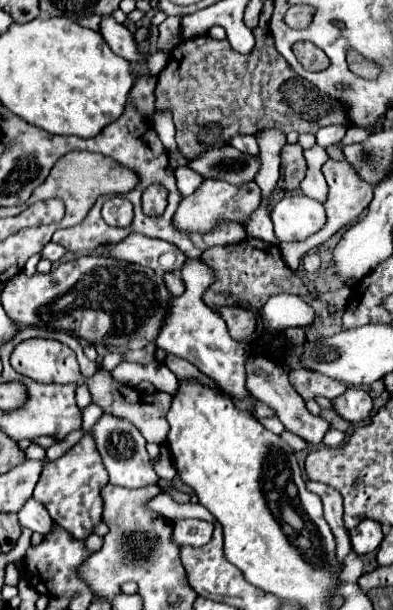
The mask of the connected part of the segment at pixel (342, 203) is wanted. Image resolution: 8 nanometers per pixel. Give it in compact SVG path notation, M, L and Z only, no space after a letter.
M328 160L328 162L322 166L322 174L324 174L324 178L326 178L326 182L328 182L328 188L330 188L328 204L326 204L326 224L324 224L324 228L320 228L318 232L314 232L312 236L308 236L308 238L302 240L302 242L280 244L282 258L284 258L284 262L286 262L292 270L298 270L300 260L302 260L302 256L304 256L308 250L320 246L320 244L326 242L332 234L336 234L338 230L348 226L350 222L354 222L354 220L362 214L362 210L368 208L368 204L370 204L370 200L372 200L374 184L362 180L360 174L358 174L358 172L356 172L346 160L340 160L340 162L336 162L336 160Z

